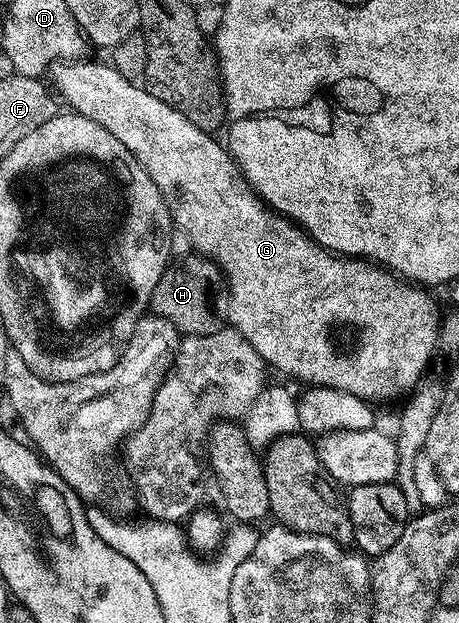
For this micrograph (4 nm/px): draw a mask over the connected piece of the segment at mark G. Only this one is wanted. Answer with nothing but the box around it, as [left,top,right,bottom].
[47,60,439,400]

